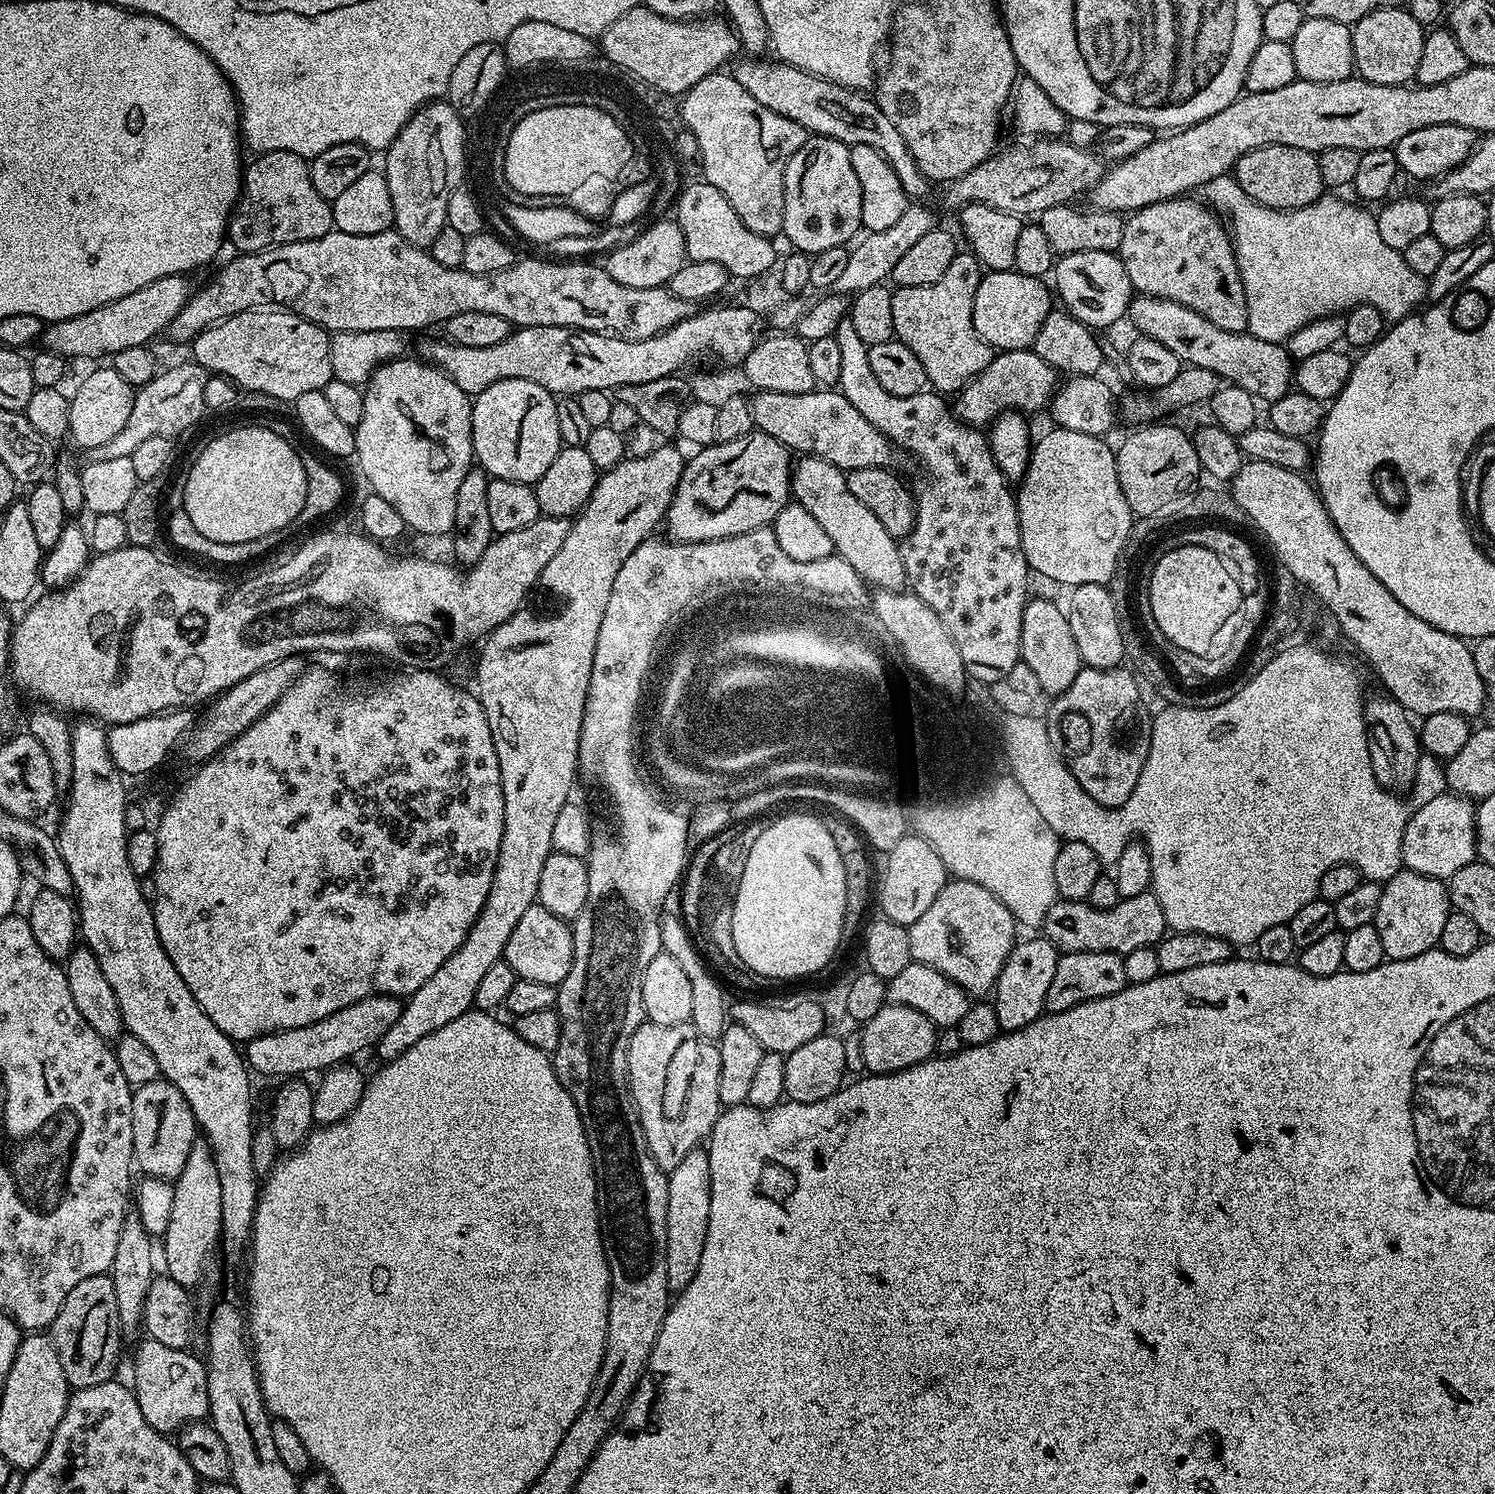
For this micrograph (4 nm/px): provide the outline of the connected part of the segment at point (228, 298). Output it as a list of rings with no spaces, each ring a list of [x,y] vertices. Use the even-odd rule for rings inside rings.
[[[389,230],[370,234],[369,236],[359,236],[358,234],[346,234],[345,232],[330,231],[322,238],[314,238],[306,242],[294,242],[293,244],[280,244],[277,248],[265,248],[262,252],[249,252],[247,254],[233,255],[233,260],[213,278],[209,284],[204,284],[200,289],[193,291],[189,295],[186,306],[174,318],[174,322],[168,327],[167,335],[173,341],[191,342],[202,330],[206,330],[212,324],[219,324],[221,320],[230,318],[234,314],[251,312],[253,310],[264,310],[269,306],[279,306],[284,310],[291,310],[300,316],[305,316],[310,322],[314,322],[320,328],[325,328],[329,334],[338,332],[365,332],[366,330],[390,330],[408,332],[412,328],[428,328],[431,324],[443,325],[444,321],[454,318],[454,314],[466,314],[466,310],[478,310],[481,314],[498,314],[498,318],[506,318],[516,328],[529,328],[530,326],[562,326],[563,328],[581,328],[587,332],[602,332],[614,336],[621,336],[623,340],[645,340],[654,338],[658,333],[670,330],[678,322],[690,318],[694,314],[694,305],[686,302],[682,298],[674,298],[674,294],[668,292],[667,287],[663,288],[639,288],[638,286],[622,286],[622,282],[614,282],[610,278],[607,267],[596,264],[555,264],[552,260],[524,260],[517,259],[506,270],[498,270],[494,274],[470,274],[462,267],[447,268],[441,266],[439,262],[434,262],[434,258],[423,248],[416,248],[409,244],[407,240],[400,237],[399,232]]]

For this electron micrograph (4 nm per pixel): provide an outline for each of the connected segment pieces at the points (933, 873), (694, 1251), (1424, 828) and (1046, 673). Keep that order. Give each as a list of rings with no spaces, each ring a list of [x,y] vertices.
[[[907,834],[901,838],[896,851],[891,852],[887,863],[886,882],[882,885],[882,898],[878,903],[878,908],[884,911],[881,912],[883,919],[905,926],[918,922],[949,879],[949,872],[935,846],[921,836]]]
[[[698,1146],[668,1173],[666,1198],[666,1282],[669,1293],[679,1294],[698,1274],[702,1249],[706,1247],[706,1230],[710,1226],[710,1158]]]
[[[1449,790],[1430,797],[1408,817],[1402,834],[1402,858],[1407,871],[1442,881],[1447,881],[1462,867],[1475,861],[1476,804],[1467,796],[1459,796]]]
[[[1029,599],[1022,614],[1020,659],[1034,670],[1048,698],[1059,696],[1072,685],[1074,678],[1078,678],[1082,667],[1078,642],[1074,642],[1074,634],[1070,634],[1070,622],[1061,605],[1059,608],[1052,600]]]

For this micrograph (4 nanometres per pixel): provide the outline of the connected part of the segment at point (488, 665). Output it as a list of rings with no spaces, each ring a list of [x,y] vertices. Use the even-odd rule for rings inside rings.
[[[664,442],[661,444],[664,444],[661,448],[656,448],[653,452],[646,453],[645,456],[636,456],[633,460],[632,457],[626,458],[618,466],[607,469],[597,479],[596,489],[592,491],[591,498],[584,503],[584,507],[580,509],[578,515],[572,520],[572,529],[570,534],[566,534],[566,542],[562,542],[562,547],[558,550],[558,554],[554,554],[554,558],[550,558],[550,562],[546,562],[546,570],[542,570],[538,584],[541,589],[544,587],[546,591],[553,592],[558,599],[564,600],[560,613],[557,616],[535,616],[534,613],[528,612],[529,610],[518,611],[506,622],[502,622],[498,627],[492,629],[487,636],[483,637],[482,643],[479,645],[479,648],[481,648],[480,657],[476,660],[477,689],[475,688],[475,691],[478,693],[482,710],[490,722],[490,730],[494,738],[494,750],[498,754],[502,798],[504,799],[504,833],[502,834],[502,846],[498,854],[498,862],[496,863],[496,873],[492,879],[492,889],[486,898],[484,909],[478,914],[474,926],[466,934],[462,946],[458,946],[458,950],[454,950],[454,954],[450,954],[450,958],[446,958],[446,962],[442,962],[442,966],[438,966],[438,970],[434,970],[434,974],[430,978],[426,978],[426,982],[422,982],[422,986],[418,986],[418,990],[413,996],[407,997],[406,1003],[401,1007],[398,1022],[394,1022],[394,1026],[390,1026],[390,1030],[386,1030],[386,1034],[382,1034],[380,1043],[374,1049],[375,1055],[381,1056],[381,1061],[387,1062],[398,1058],[406,1050],[410,1050],[410,1046],[414,1046],[414,1042],[426,1038],[426,1034],[434,1034],[434,1030],[442,1030],[442,1026],[446,1026],[446,1022],[454,1022],[454,1018],[462,1018],[462,1014],[466,1014],[475,1005],[478,986],[482,983],[482,977],[490,971],[490,966],[494,966],[494,962],[498,962],[503,957],[506,950],[506,942],[509,940],[514,926],[518,926],[518,918],[522,918],[522,914],[526,914],[526,910],[530,910],[530,906],[537,903],[538,877],[542,874],[542,865],[546,863],[546,858],[554,850],[552,847],[554,818],[558,818],[558,810],[562,810],[562,806],[569,803],[571,796],[568,795],[572,792],[572,783],[578,780],[578,742],[580,741],[582,718],[584,717],[584,707],[588,697],[588,683],[590,682],[592,667],[594,666],[594,646],[598,646],[598,630],[602,630],[602,618],[606,614],[606,605],[610,602],[610,590],[614,590],[614,578],[618,578],[618,570],[622,570],[622,562],[626,562],[626,558],[630,558],[630,554],[634,554],[634,550],[643,540],[649,539],[655,533],[652,531],[655,530],[656,523],[659,520],[661,523],[667,517],[668,507],[674,498],[676,487],[684,473],[686,456],[683,456],[678,449],[671,448],[668,445],[671,443]]]

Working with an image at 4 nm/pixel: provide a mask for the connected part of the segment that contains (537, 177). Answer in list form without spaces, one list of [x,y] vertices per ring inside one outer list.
[[[592,105],[550,106],[528,113],[510,134],[504,170],[509,186],[529,198],[566,190],[592,172],[619,174],[634,151],[622,126]]]

